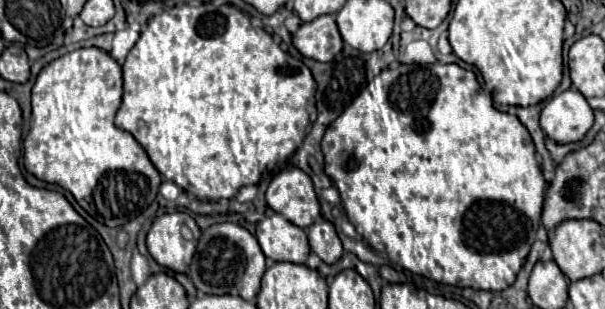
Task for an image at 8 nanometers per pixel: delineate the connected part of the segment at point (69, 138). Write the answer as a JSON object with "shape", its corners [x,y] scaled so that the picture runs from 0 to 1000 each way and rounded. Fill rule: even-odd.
{"shape":[[[160,152],[127,159],[84,197],[74,223],[68,223],[51,288],[55,385],[51,417],[41,443],[41,502],[38,502],[38,534],[55,573],[74,592],[111,605],[124,638],[124,650],[147,696],[167,709],[177,735],[197,735],[207,722],[203,702],[213,715],[213,702],[230,696],[233,676],[240,683],[253,657],[266,592],[263,553],[253,540],[243,495],[223,456],[223,443],[210,424],[193,417],[187,398],[190,366],[200,346],[200,307],[203,307],[200,217],[193,210],[190,191],[183,191],[180,172]]]}

